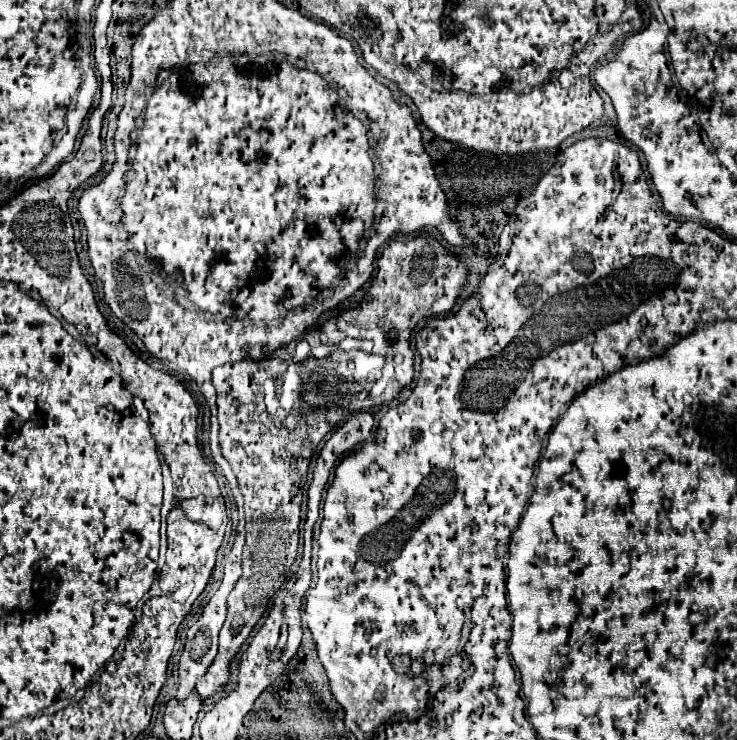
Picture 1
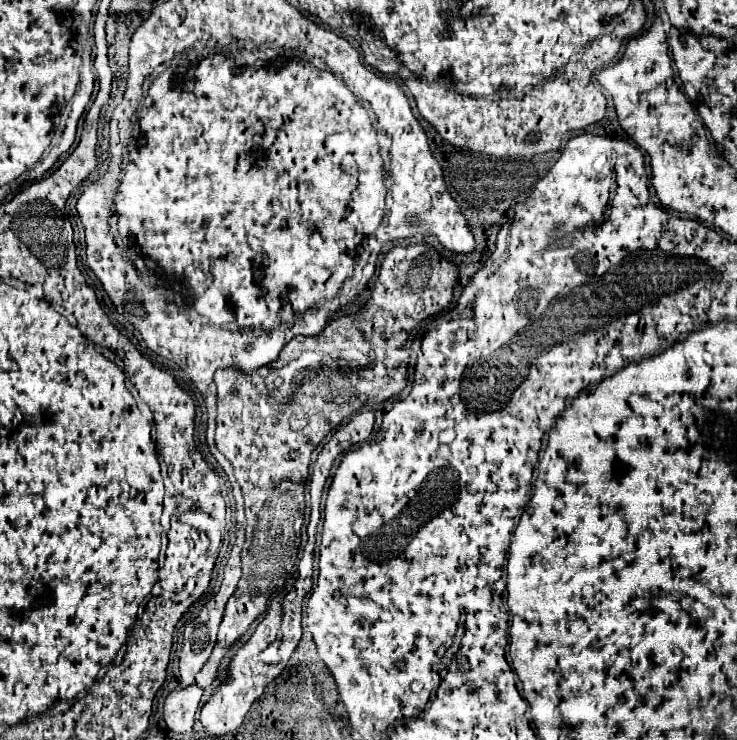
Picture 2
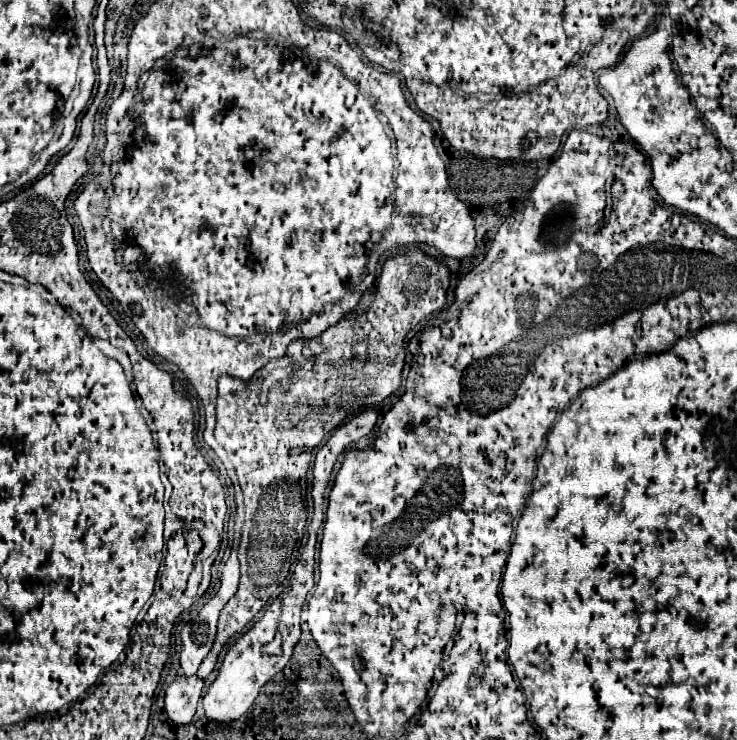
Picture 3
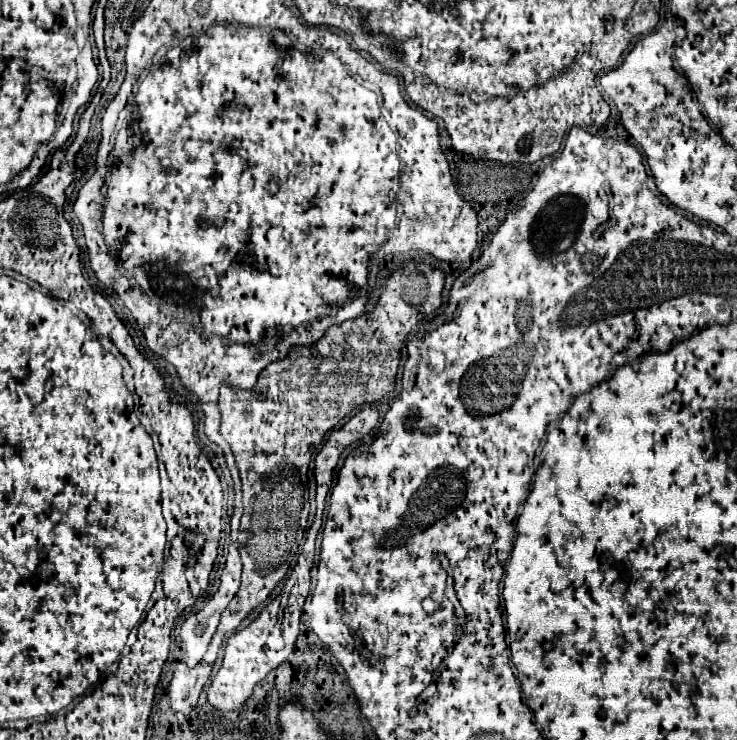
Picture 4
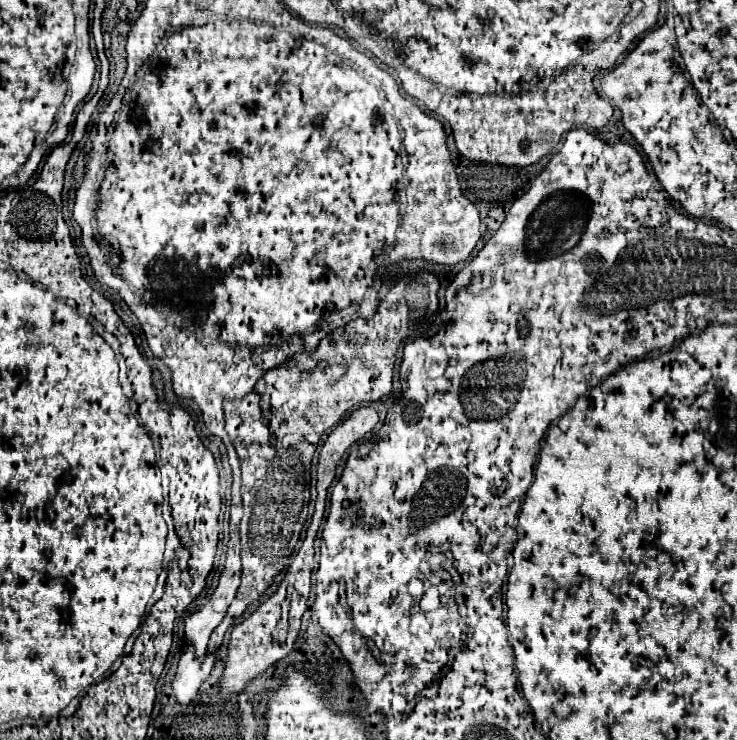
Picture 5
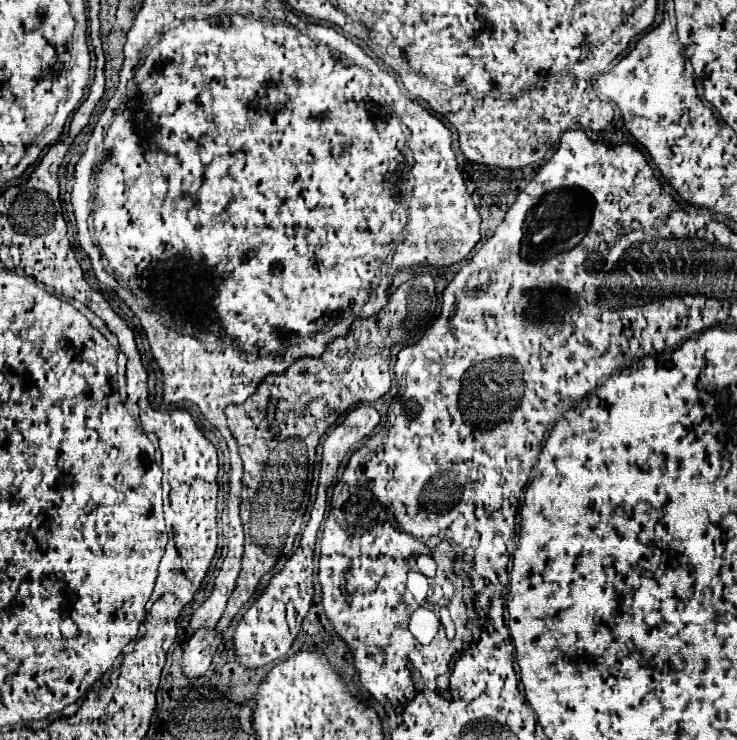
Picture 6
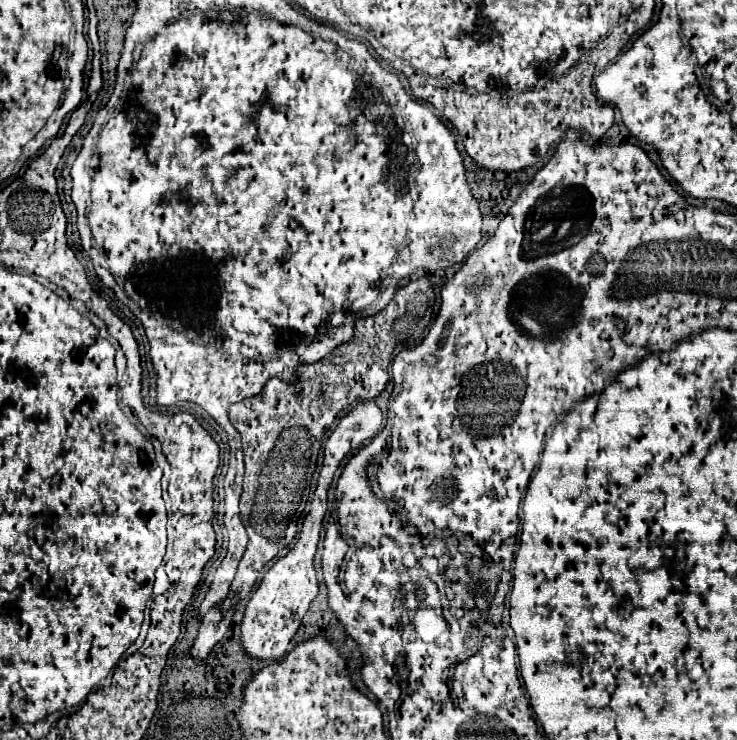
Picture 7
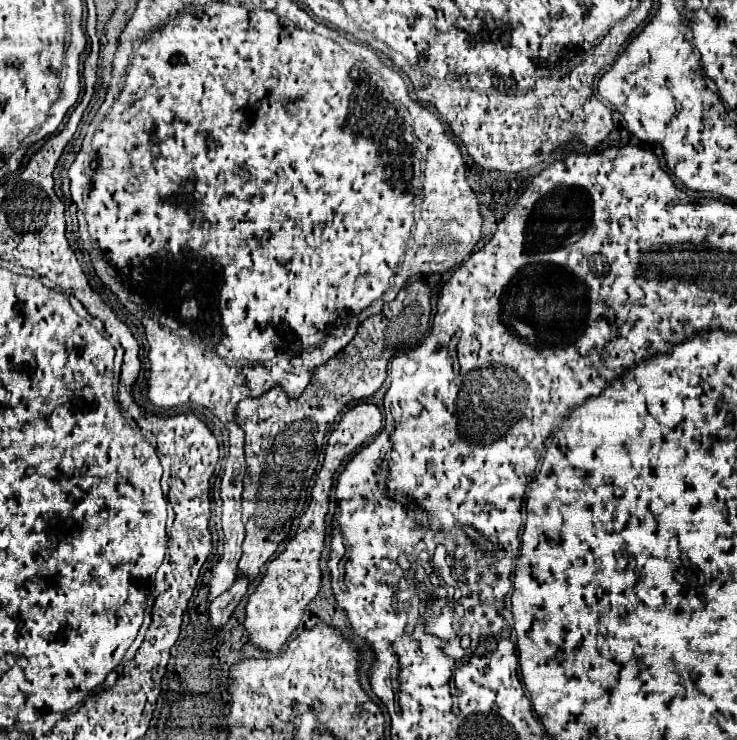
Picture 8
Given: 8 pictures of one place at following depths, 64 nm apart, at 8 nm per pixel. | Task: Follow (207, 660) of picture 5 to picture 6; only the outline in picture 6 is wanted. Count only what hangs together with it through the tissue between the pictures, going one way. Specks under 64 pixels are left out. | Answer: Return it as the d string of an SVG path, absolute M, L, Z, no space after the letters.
M200 630L188 640L188 646L182 654L182 674L188 678L190 684L194 684L194 680L206 674L220 642L222 636L218 636L214 630L212 632Z

